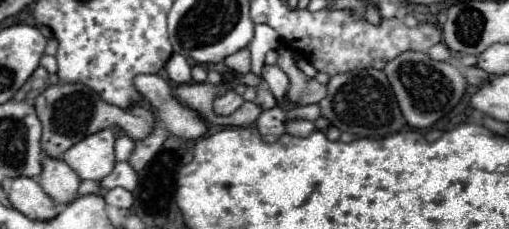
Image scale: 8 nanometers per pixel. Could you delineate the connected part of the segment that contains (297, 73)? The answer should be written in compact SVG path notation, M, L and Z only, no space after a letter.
M279 47L279 61L277 65L287 73L291 87L287 91L287 99L293 105L311 105L311 103L319 103L325 95L327 89L325 85L317 83L315 79L309 79L293 61L291 53L287 53L283 47Z

